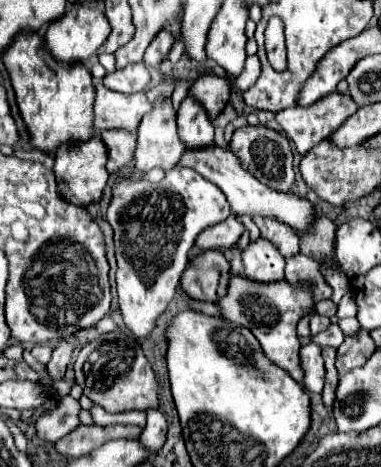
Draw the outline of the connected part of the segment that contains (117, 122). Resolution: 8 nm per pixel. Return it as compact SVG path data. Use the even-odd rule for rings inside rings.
M101 81L95 83L95 131L103 129L127 129L137 131L145 113L151 111L151 103L145 93L117 93L109 91Z

